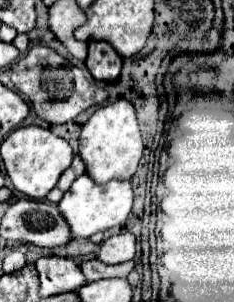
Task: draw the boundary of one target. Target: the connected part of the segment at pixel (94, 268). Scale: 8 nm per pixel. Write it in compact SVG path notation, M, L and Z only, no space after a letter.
M91 259L81 265L81 271L87 277L87 281L101 281L107 277L127 277L133 271L133 267L135 267L135 261L125 261L119 265L105 265L99 259Z

